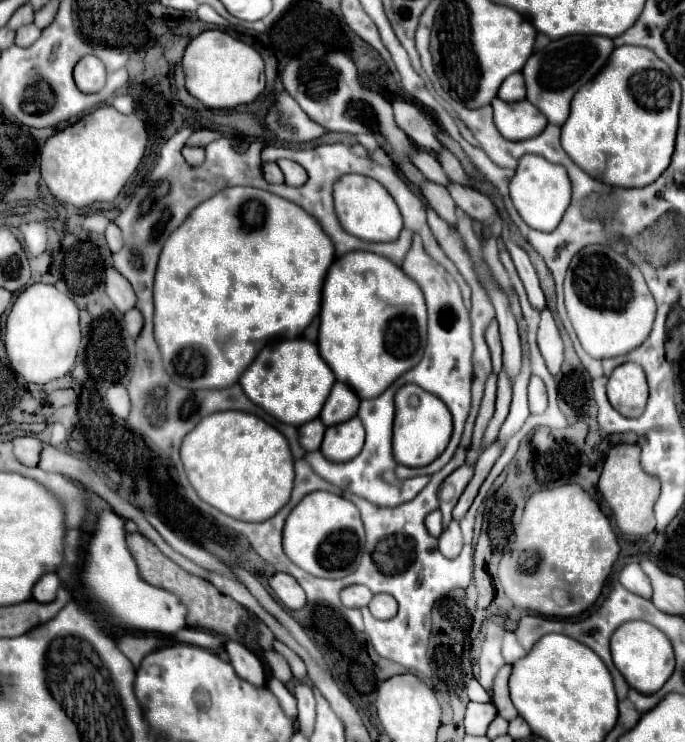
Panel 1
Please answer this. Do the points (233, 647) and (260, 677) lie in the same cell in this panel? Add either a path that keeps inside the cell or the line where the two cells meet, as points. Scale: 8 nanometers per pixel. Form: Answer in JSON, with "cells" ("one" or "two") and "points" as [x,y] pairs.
{"cells":"one","points":[[248,659]]}

